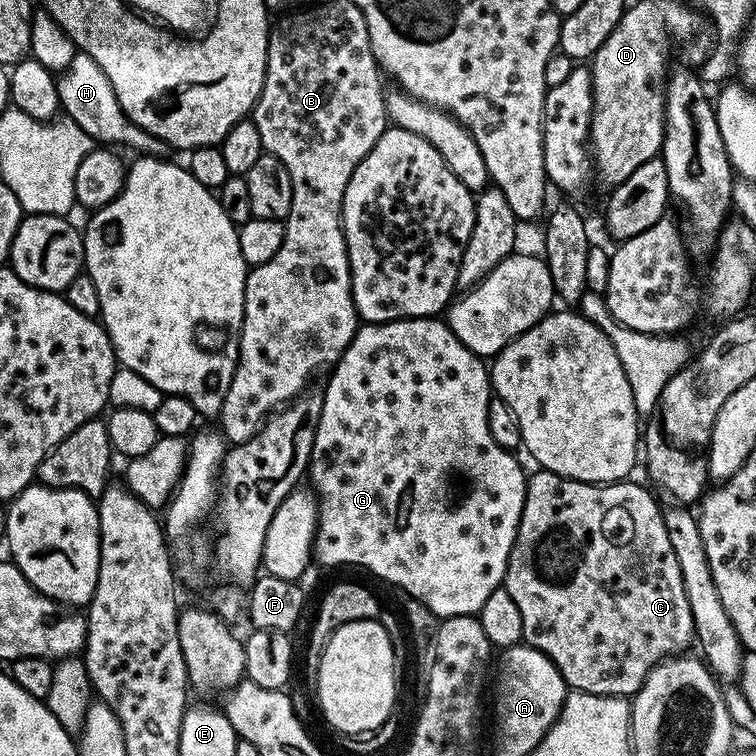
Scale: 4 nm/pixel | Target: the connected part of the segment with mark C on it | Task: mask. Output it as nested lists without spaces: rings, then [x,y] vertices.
[[[536,470],[533,476],[531,473],[527,481],[528,489],[522,506],[522,518],[518,522],[518,534],[510,550],[502,585],[510,594],[510,598],[514,598],[514,603],[522,613],[523,643],[529,648],[537,648],[538,651],[546,653],[562,674],[564,683],[569,689],[599,696],[631,698],[636,695],[642,682],[646,682],[655,664],[687,653],[691,649],[688,647],[693,647],[696,634],[694,618],[690,614],[690,602],[686,602],[686,586],[682,586],[682,570],[678,567],[678,554],[674,554],[674,546],[670,546],[661,505],[656,505],[655,498],[642,485],[632,484],[633,482],[587,484],[581,480],[571,480],[543,470]]]

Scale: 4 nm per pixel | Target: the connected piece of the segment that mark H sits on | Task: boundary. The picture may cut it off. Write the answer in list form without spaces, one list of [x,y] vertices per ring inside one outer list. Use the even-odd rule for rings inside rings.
[[[77,51],[70,66],[56,78],[61,111],[67,119],[78,123],[95,143],[102,146],[126,146],[136,150],[138,154],[163,157],[168,150],[166,144],[154,138],[148,131],[142,130],[122,110],[121,104],[114,94],[110,80],[106,78],[102,68],[82,51]]]

